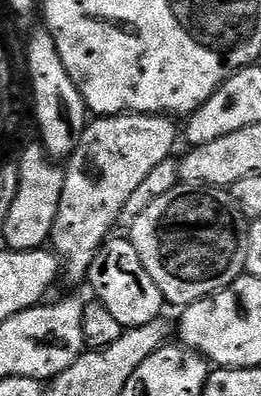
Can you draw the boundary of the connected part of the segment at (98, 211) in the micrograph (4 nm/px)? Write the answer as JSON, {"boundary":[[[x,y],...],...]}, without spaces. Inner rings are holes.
{"boundary":[[[127,112],[124,116],[103,116],[86,123],[81,141],[64,165],[63,194],[51,237],[51,248],[63,265],[64,279],[66,276],[77,284],[88,277],[95,254],[110,239],[109,231],[118,227],[127,198],[159,162],[174,155],[177,140],[179,144],[178,121],[164,114]]]}

